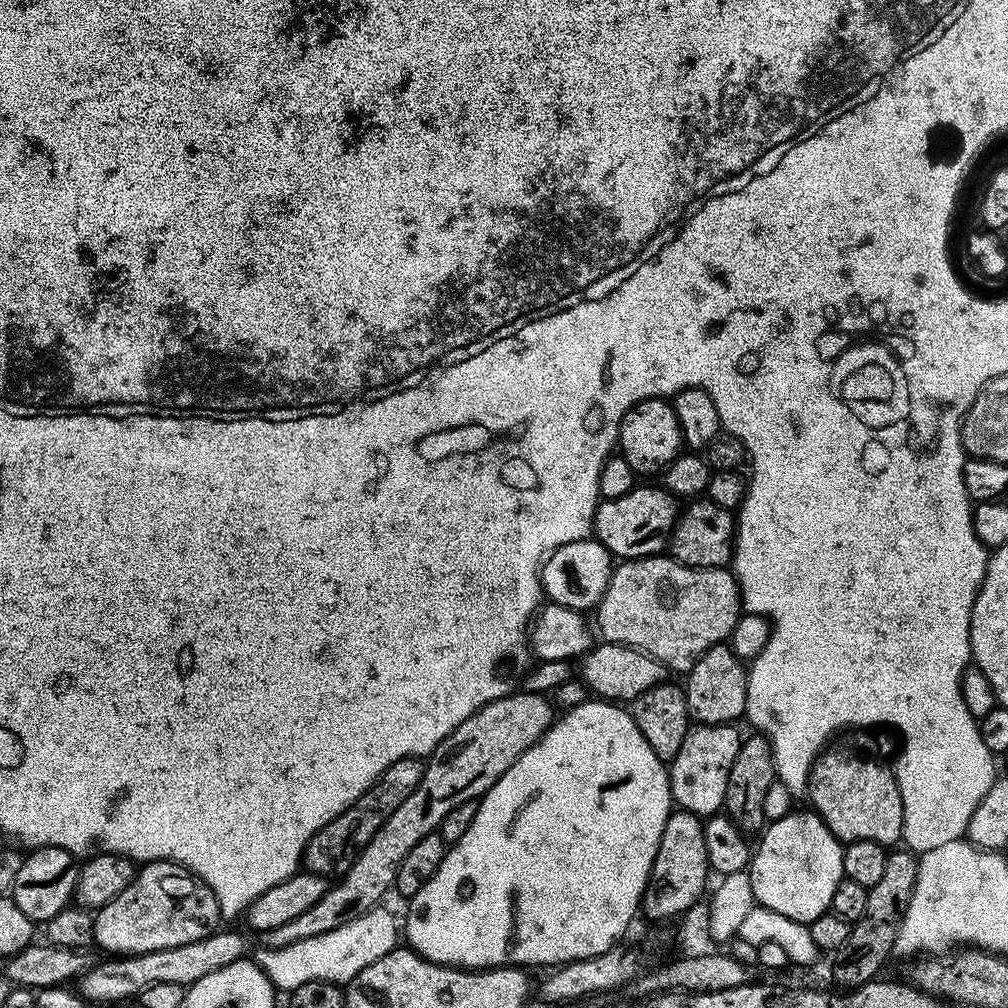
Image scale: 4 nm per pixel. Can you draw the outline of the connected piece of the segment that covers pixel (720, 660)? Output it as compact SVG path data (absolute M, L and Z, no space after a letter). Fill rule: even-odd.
M727 643L716 644L706 654L702 654L694 662L694 666L686 673L688 684L683 685L686 702L691 719L696 724L731 724L739 721L746 713L746 698L748 697L748 668L745 661L739 660L732 653Z

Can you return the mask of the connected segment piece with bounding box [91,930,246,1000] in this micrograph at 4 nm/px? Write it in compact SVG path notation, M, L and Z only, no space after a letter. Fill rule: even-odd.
M213 931L211 936L202 938L198 942L190 942L189 944L177 944L170 948L162 950L154 950L153 952L143 952L140 956L126 956L123 958L112 958L109 964L104 964L100 969L97 967L91 973L92 976L92 992L96 996L105 996L108 1000L126 1000L130 996L132 998L139 997L141 992L153 984L179 984L187 986L193 984L198 978L202 978L206 974L210 974L214 970L218 970L222 966L226 966L235 960L245 959L244 940L236 932L220 932Z

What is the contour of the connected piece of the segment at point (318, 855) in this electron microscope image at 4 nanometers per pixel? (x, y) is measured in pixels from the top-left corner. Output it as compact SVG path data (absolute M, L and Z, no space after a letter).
M419 756L398 758L398 762L385 770L374 782L374 786L370 786L370 790L362 794L362 798L354 801L338 818L322 826L322 830L318 830L314 838L310 838L304 848L303 867L325 878L336 878L347 872L360 851L370 842L370 838L374 838L374 834L382 830L386 818L390 818L390 814L394 814L394 810L398 810L398 806L402 806L402 802L406 802L410 794L414 794L418 782L422 782L424 765L425 761Z

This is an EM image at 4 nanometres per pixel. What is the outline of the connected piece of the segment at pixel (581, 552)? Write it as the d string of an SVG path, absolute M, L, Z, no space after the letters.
M595 538L566 542L544 561L540 569L540 587L551 603L587 613L595 609L606 594L613 567L614 557Z

